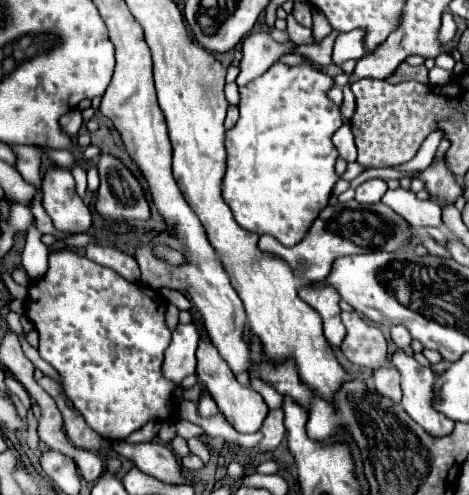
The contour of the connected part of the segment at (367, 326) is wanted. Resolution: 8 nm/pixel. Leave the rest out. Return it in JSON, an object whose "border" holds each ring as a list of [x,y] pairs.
{"border":[[[342,312],[342,324],[346,326],[346,336],[340,348],[350,362],[370,370],[392,366],[386,358],[386,338],[378,326],[362,320],[356,312]]]}

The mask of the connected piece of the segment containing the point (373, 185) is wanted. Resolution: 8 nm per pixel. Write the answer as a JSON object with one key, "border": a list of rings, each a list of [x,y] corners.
{"border":[[[368,180],[356,188],[356,200],[360,204],[376,204],[386,194],[388,184],[384,180]]]}

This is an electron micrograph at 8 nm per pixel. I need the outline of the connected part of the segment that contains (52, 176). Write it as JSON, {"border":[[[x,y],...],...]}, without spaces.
{"border":[[[48,168],[42,178],[42,190],[42,204],[58,232],[80,234],[92,226],[90,210],[76,194],[74,178],[68,168]]]}

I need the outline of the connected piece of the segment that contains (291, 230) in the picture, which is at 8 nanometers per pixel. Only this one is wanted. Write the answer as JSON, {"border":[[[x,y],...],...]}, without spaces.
{"border":[[[276,62],[260,78],[240,88],[240,118],[234,128],[226,130],[224,138],[226,174],[222,180],[222,198],[230,206],[236,222],[242,228],[254,234],[270,234],[278,238],[284,246],[294,246],[306,236],[306,230],[318,218],[320,210],[328,206],[332,188],[340,180],[334,170],[338,150],[332,144],[332,136],[342,126],[340,108],[328,98],[330,88],[334,88],[334,78],[314,68],[312,62],[302,62],[298,66]]]}

